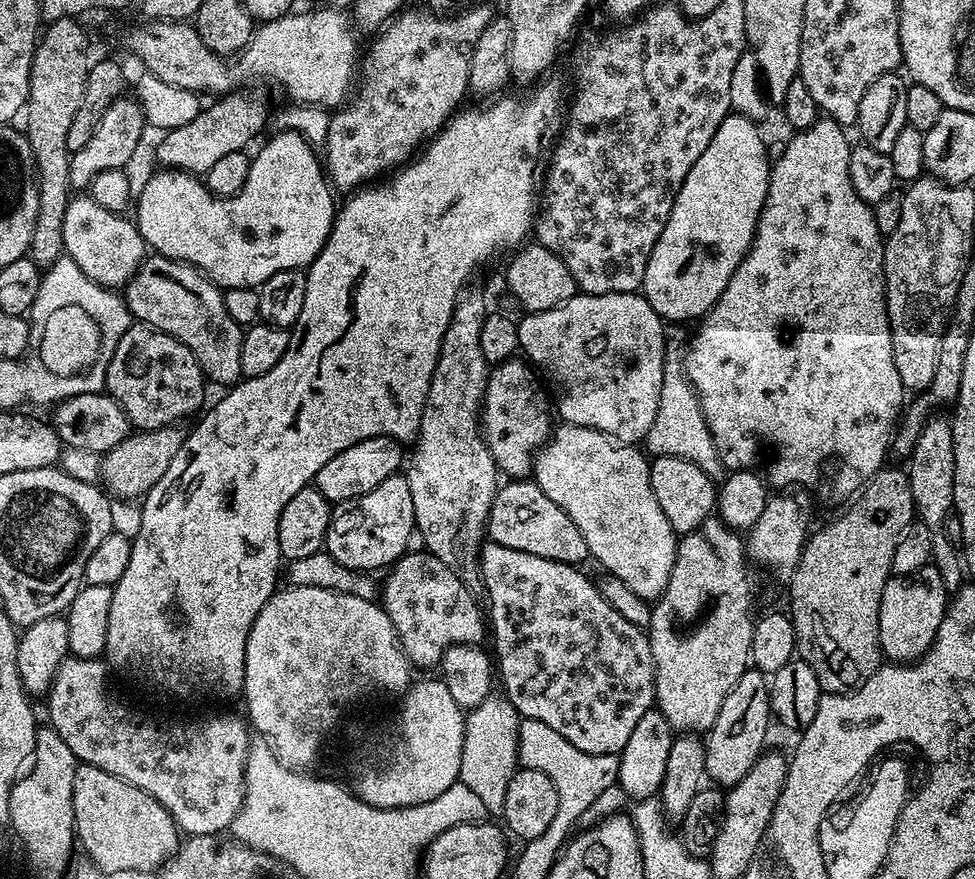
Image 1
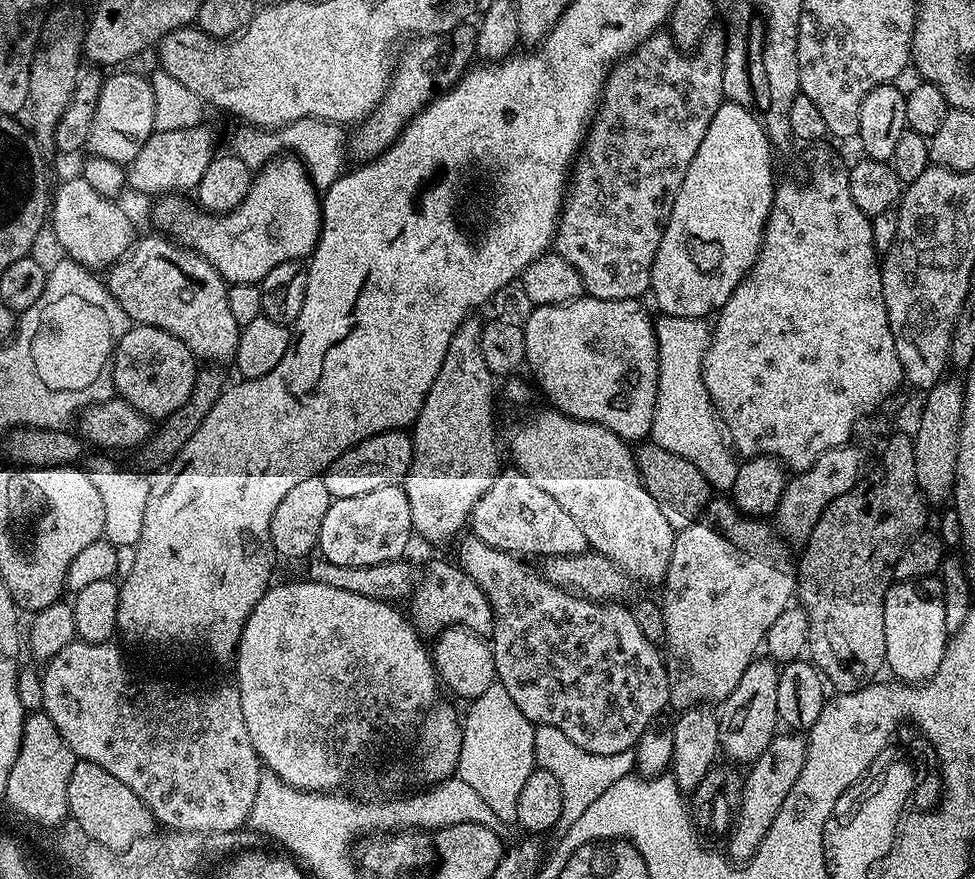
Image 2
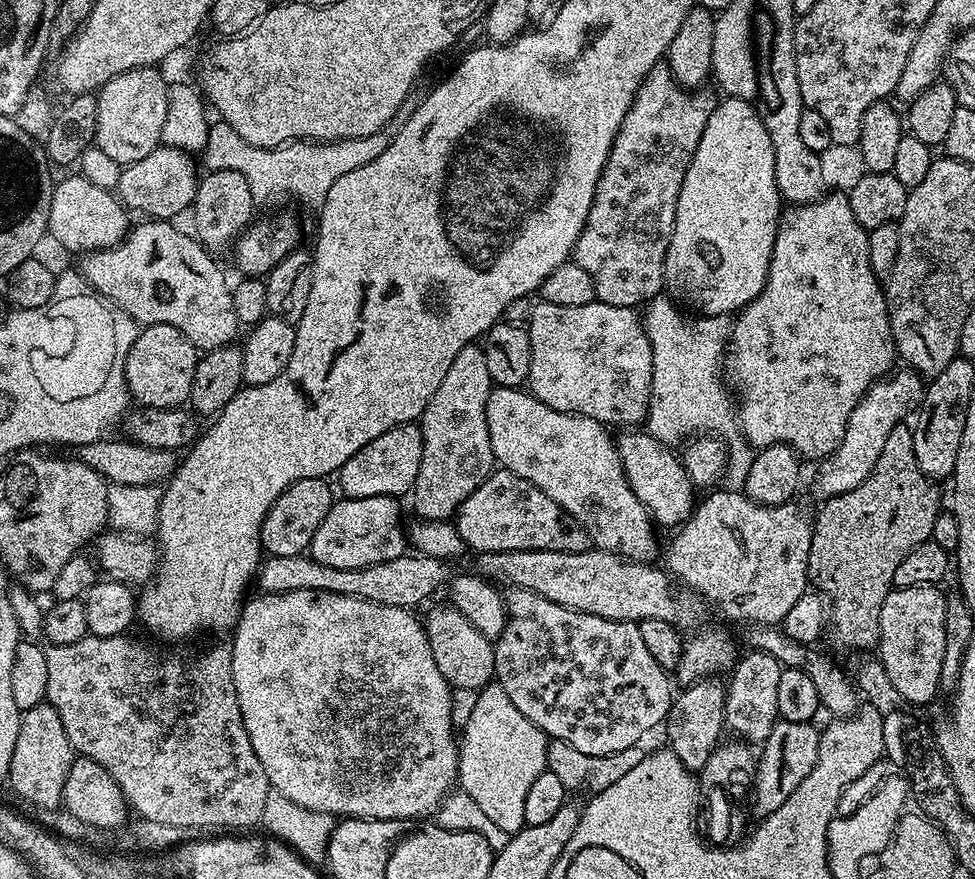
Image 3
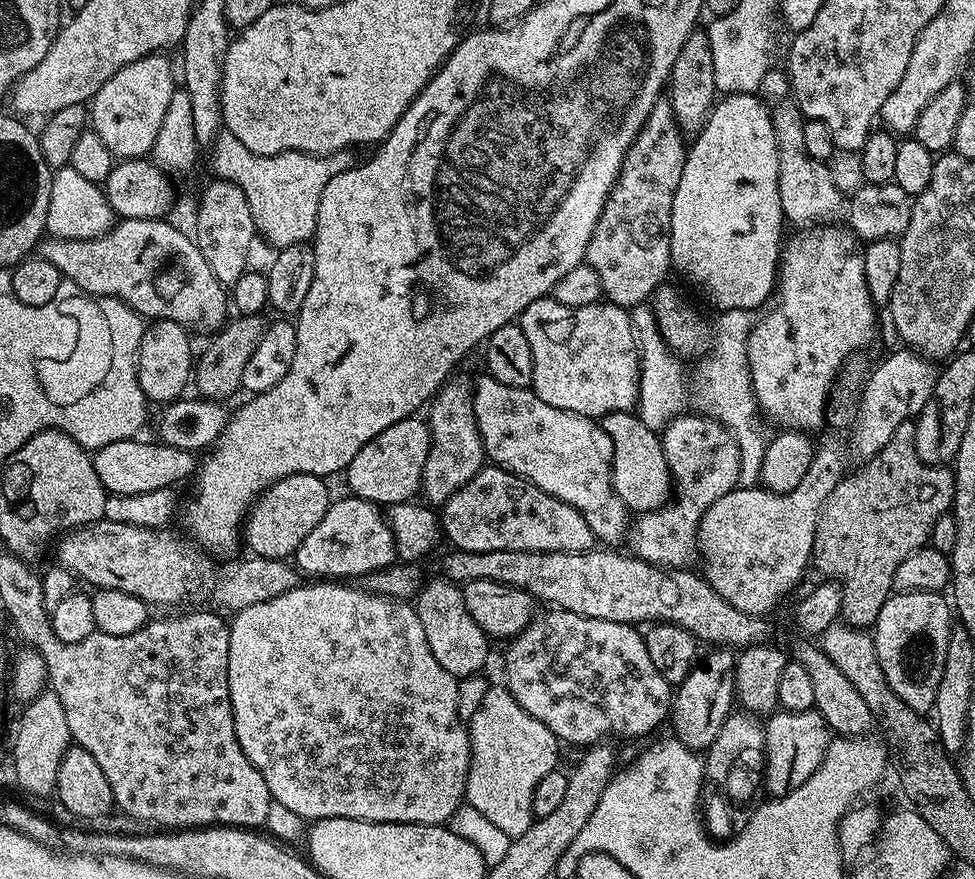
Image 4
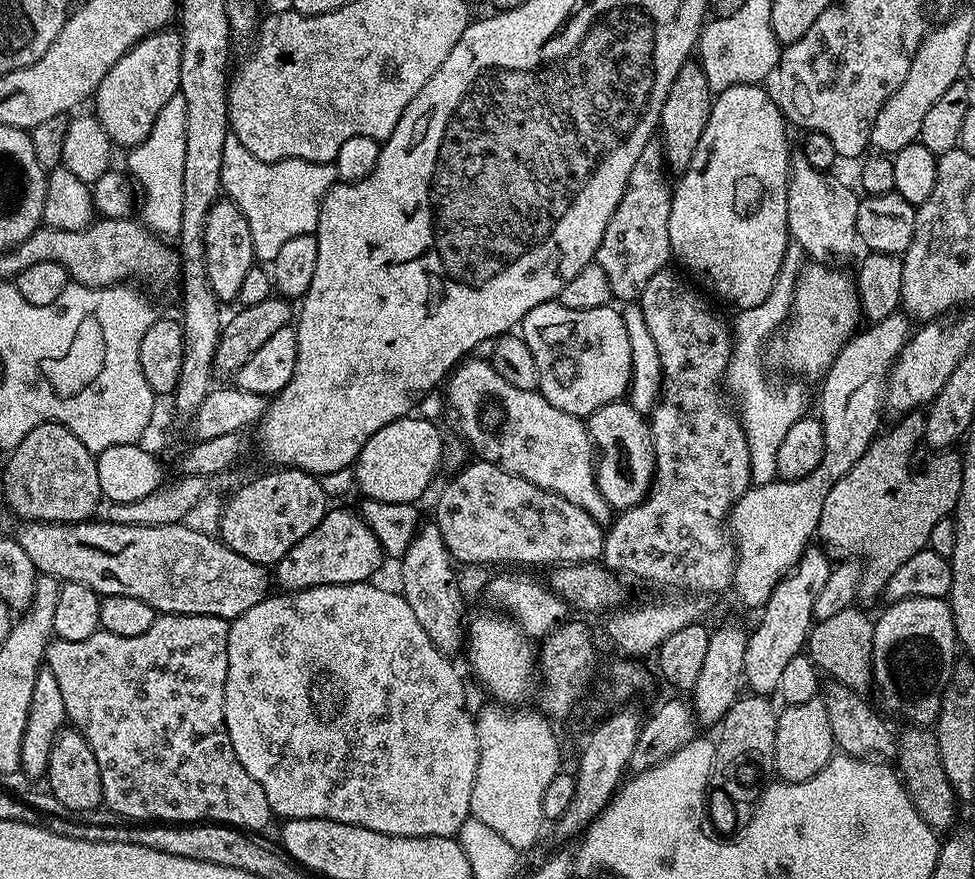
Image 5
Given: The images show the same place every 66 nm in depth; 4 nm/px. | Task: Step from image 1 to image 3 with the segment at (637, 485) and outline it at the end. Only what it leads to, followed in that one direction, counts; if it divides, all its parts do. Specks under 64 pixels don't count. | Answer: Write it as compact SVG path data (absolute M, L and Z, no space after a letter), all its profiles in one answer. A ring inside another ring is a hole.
M493 387L486 402L486 426L490 430L490 446L496 456L496 464L505 472L513 472L526 478L538 490L545 492L558 506L562 506L572 517L583 524L589 541L599 551L613 552L626 560L652 562L656 556L656 532L652 516L638 502L626 474L622 470L616 440L609 429L594 418L579 416L573 412L559 412L546 406L532 395L531 391L520 388Z

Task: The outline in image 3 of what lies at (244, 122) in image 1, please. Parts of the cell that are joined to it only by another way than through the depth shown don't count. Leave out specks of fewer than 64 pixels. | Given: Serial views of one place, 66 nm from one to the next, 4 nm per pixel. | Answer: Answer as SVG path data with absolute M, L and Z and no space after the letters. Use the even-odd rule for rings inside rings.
M161 146L155 148L146 158L127 165L121 171L114 192L121 204L133 213L145 212L145 217L154 220L171 221L179 212L189 211L196 197L198 171L191 155L183 148Z

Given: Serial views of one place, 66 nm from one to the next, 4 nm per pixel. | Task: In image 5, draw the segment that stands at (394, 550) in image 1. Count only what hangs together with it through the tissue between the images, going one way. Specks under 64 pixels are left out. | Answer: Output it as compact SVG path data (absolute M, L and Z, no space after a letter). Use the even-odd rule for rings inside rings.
M333 507L322 518L322 522L318 522L318 526L314 526L314 530L310 530L310 534L302 538L302 542L298 542L298 546L294 546L275 564L274 580L284 587L281 589L285 593L301 592L304 588L323 584L363 584L375 577L372 575L379 570L380 563L385 563L385 560L384 547L378 542L374 530L365 522L363 515L356 513L355 516L344 508Z

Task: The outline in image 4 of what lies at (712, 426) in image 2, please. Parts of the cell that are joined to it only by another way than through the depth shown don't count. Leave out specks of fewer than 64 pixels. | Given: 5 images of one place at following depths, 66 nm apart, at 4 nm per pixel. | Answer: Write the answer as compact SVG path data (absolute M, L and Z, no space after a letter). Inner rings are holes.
M645 302L631 309L632 329L636 331L636 343L640 345L640 399L638 415L646 426L663 430L677 416L685 415L689 410L696 414L711 416L719 424L724 424L731 432L734 442L738 442L740 451L740 482L741 488L754 488L760 484L760 471L766 458L769 437L764 436L762 413L756 403L756 395L752 389L752 375L748 369L748 335L752 333L754 316L749 309L726 310L714 320L714 339L707 353L695 361L696 364L689 374L684 369L685 361L669 348L662 338L660 327L656 321L651 303Z

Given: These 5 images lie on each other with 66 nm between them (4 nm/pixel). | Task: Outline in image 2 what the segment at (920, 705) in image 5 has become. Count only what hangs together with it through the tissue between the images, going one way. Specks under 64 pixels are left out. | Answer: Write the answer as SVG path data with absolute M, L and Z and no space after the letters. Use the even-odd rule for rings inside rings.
M936 576L923 580L893 583L884 599L884 625L886 626L887 671L892 671L897 681L919 686L929 680L942 664L944 649L950 634L946 630L944 585Z

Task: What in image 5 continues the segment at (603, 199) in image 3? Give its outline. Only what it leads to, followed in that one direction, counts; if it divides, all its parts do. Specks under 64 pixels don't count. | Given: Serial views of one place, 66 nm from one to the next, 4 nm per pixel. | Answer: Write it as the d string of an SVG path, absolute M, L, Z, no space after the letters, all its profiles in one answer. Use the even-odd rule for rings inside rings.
M650 142L642 150L642 154L638 154L638 162L634 162L634 170L630 170L622 202L618 202L602 234L594 263L602 266L606 278L610 278L612 295L617 301L635 301L642 290L646 290L646 282L650 282L654 274L665 271L667 264L664 263L673 259L670 246L673 185L670 180L668 184L664 172L666 173L664 149L659 143Z

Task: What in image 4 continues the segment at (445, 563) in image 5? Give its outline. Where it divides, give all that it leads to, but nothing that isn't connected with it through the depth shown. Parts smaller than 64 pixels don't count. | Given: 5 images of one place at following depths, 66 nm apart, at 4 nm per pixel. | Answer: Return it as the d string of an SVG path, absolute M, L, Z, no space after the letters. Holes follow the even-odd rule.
M447 578L439 579L425 579L414 597L418 622L422 622L422 630L426 630L426 642L430 642L430 654L434 654L438 666L457 678L472 676L482 671L488 660L490 638L478 626L478 622L470 618L461 585Z

